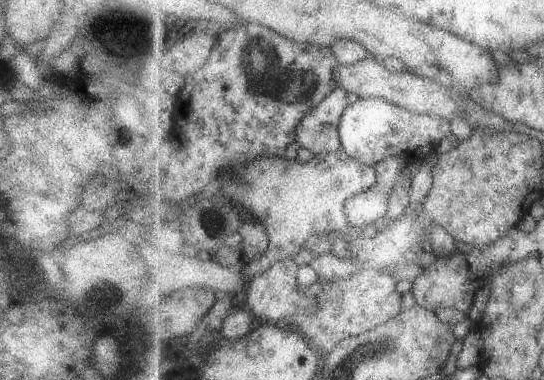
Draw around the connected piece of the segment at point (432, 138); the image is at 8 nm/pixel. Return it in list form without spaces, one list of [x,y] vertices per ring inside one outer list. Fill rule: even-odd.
[[[359,98],[343,114],[340,125],[342,149],[370,166],[390,157],[405,158],[409,165],[421,166],[436,153],[439,143],[449,137],[452,121],[435,114],[420,114],[385,98]]]

